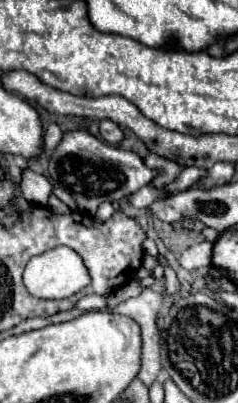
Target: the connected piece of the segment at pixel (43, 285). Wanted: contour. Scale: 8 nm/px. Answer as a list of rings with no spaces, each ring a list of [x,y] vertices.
[[[59,246],[55,251],[47,251],[47,261],[45,261],[45,268],[39,268],[39,265],[36,262],[37,268],[35,268],[35,262],[32,264],[33,270],[30,270],[30,273],[27,273],[27,268],[24,269],[23,273],[23,282],[27,291],[37,297],[37,299],[67,299],[75,293],[79,293],[81,289],[85,289],[89,285],[89,271],[85,269],[85,263],[81,261],[81,255],[73,249],[69,249],[67,246]]]

